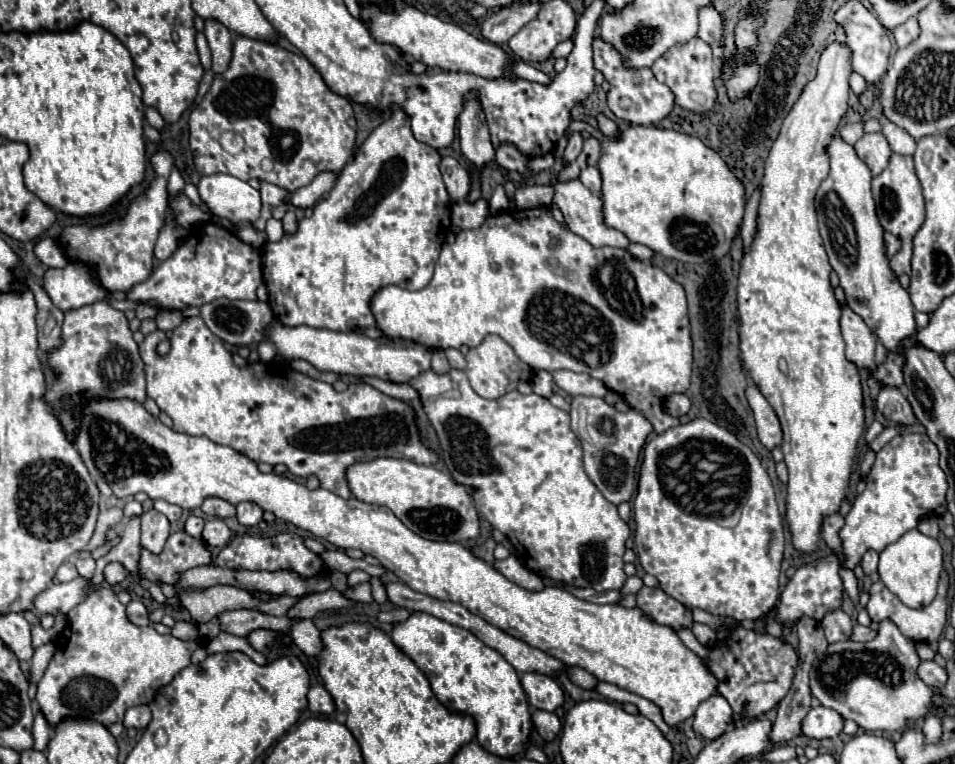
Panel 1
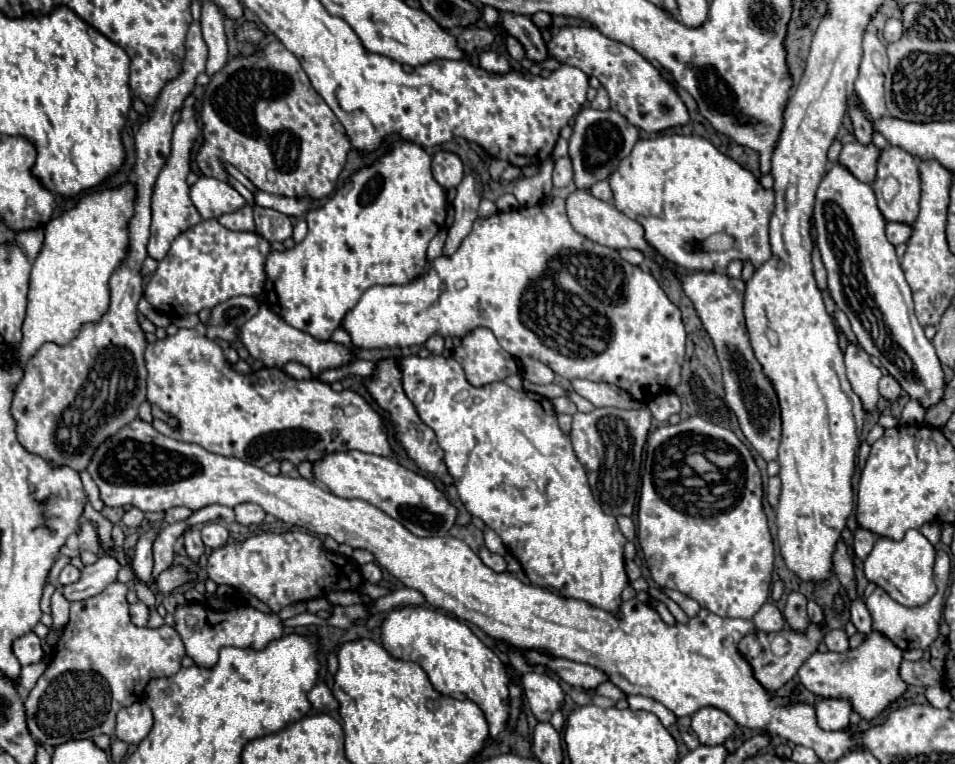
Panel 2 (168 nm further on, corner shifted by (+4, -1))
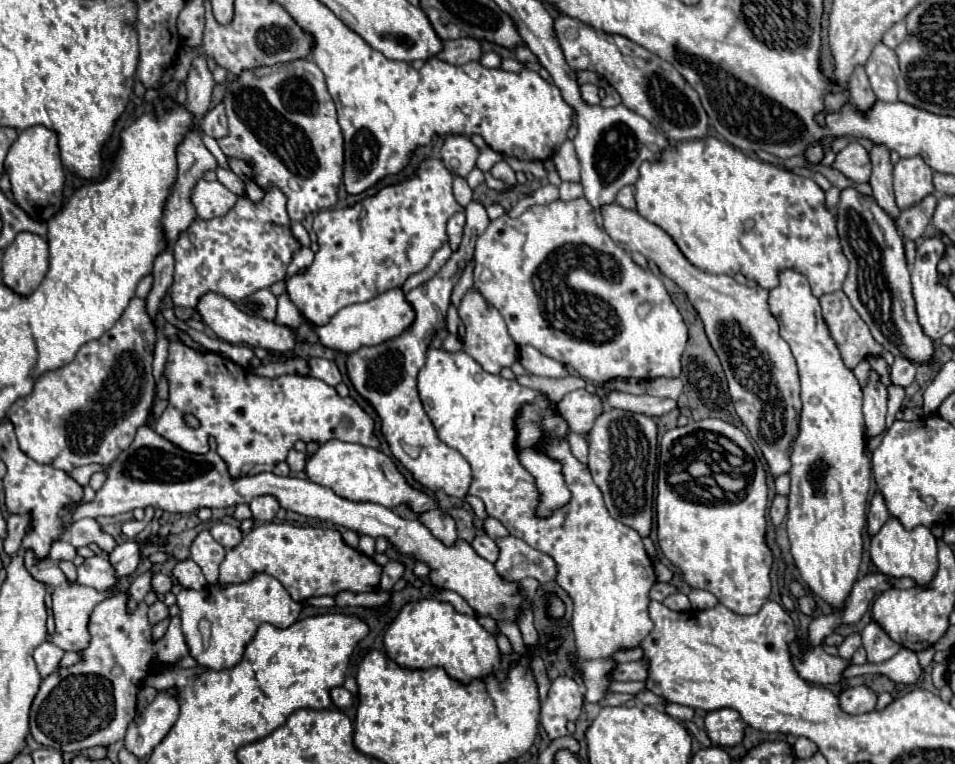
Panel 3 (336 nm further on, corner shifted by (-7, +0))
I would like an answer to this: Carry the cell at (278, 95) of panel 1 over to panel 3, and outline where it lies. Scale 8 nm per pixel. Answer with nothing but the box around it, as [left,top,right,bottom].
[217,59,345,221]

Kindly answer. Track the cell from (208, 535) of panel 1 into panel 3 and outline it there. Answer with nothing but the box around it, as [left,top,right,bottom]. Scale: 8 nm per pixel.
[211,523,241,551]

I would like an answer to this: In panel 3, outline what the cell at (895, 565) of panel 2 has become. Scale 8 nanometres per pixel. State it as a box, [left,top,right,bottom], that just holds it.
[871,519,937,587]

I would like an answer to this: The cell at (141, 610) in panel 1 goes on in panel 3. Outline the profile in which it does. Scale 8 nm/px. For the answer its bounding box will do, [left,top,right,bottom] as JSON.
[149,601,169,625]

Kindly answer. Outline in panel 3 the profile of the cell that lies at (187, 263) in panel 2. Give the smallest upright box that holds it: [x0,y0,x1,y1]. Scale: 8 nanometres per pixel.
[169,187,301,309]

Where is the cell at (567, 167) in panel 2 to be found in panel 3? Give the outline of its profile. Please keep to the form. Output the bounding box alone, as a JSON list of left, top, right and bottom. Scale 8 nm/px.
[559,181,583,201]

